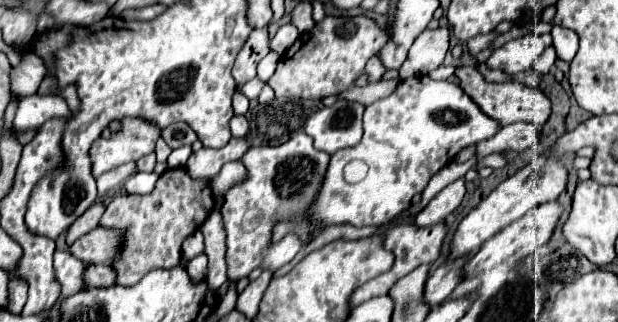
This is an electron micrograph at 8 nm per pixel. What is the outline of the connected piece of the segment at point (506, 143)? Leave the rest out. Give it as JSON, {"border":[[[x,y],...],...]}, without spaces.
{"border":[[[515,122],[513,126],[503,126],[493,138],[479,142],[477,156],[489,156],[505,150],[523,152],[539,144],[539,138],[541,138],[541,130],[537,130],[531,122]]]}

